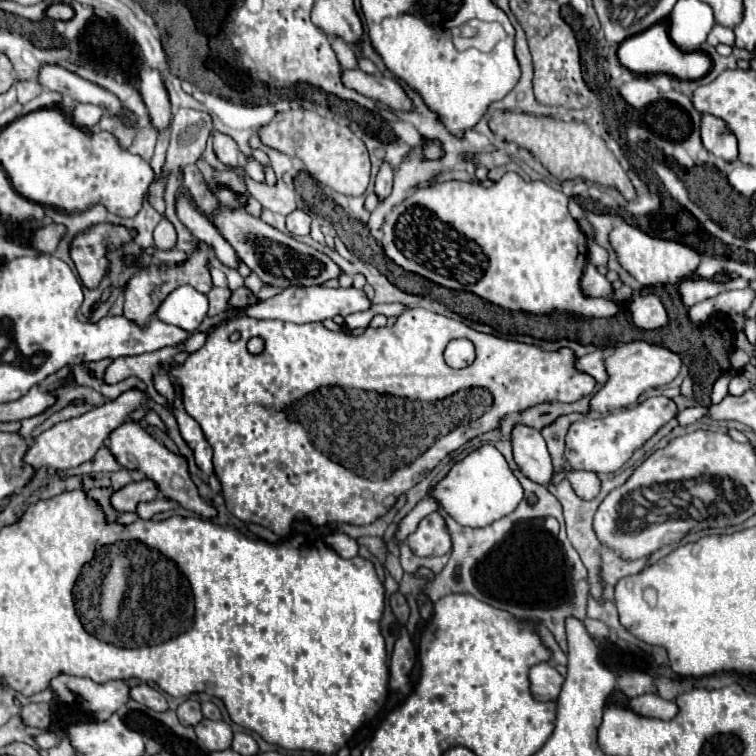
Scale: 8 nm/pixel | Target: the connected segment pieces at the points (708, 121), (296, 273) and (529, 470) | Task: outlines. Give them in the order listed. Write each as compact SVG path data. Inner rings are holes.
M704 114L702 116L702 126L700 126L700 136L702 136L702 144L708 152L712 152L714 156L720 156L728 162L732 162L738 154L736 148L736 140L734 136L726 130L724 122L716 116Z
M190 164L184 168L182 176L184 188L190 192L194 204L212 220L212 224L218 228L218 232L228 240L228 244L236 250L240 260L260 276L264 284L272 284L276 288L288 288L288 286L318 286L324 284L330 278L338 278L342 274L340 266L332 262L326 254L314 250L312 246L294 240L292 236L272 228L270 224L252 218L246 210L218 210L218 200L210 192L210 186L206 184L200 170Z
M516 424L512 428L512 448L516 464L530 480L538 484L548 484L552 480L552 460L538 430Z

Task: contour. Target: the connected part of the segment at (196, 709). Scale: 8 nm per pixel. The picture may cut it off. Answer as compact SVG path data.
M188 698L178 706L178 720L184 726L196 726L202 720L202 712L200 712L200 702L196 698Z

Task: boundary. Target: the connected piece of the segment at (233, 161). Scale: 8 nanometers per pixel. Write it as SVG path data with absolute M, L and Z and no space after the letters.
M214 130L214 132L212 132L212 140L214 140L214 152L216 152L216 156L218 156L224 164L236 166L236 164L238 164L240 150L238 150L238 144L234 142L234 138L230 138L228 134L222 134L222 132Z

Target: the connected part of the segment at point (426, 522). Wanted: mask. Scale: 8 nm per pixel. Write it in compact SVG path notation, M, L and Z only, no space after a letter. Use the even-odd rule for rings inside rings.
M438 512L428 514L420 520L414 534L408 536L408 546L416 556L442 556L450 552L450 532Z

